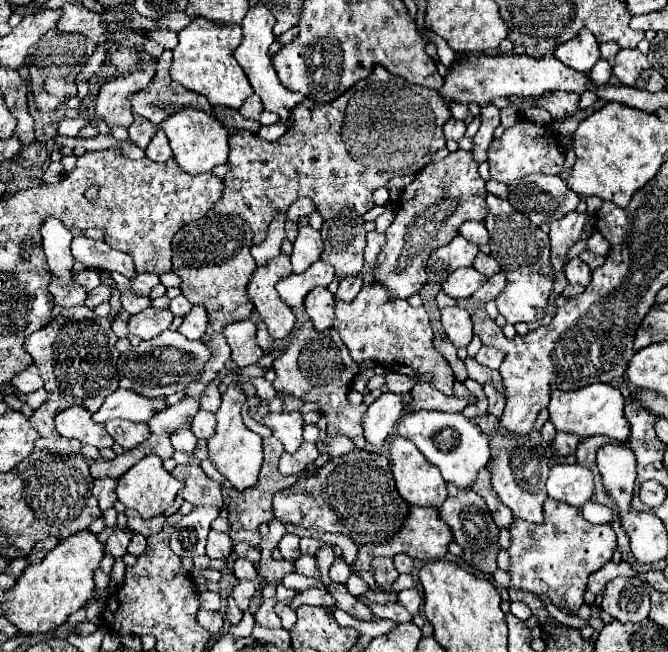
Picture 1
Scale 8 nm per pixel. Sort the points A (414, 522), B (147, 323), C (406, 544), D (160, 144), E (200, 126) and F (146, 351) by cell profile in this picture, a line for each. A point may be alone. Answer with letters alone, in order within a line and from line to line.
A C
B
D
E
F

